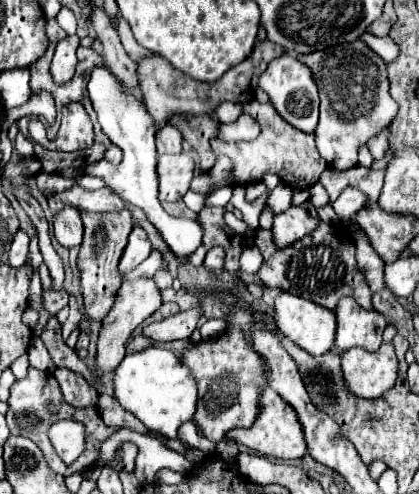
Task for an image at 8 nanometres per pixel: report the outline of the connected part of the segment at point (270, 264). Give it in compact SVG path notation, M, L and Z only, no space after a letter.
M324 223L318 227L322 231L322 239L318 237L304 237L304 241L298 241L296 245L278 251L272 245L272 233L270 231L258 231L256 245L260 247L264 255L264 263L258 271L260 281L264 287L276 287L286 293L304 297L312 303L318 303L326 309L334 309L340 297L350 295L356 299L356 303L364 309L372 309L372 293L362 277L362 273L356 267L356 247L352 245L352 235L342 225Z

